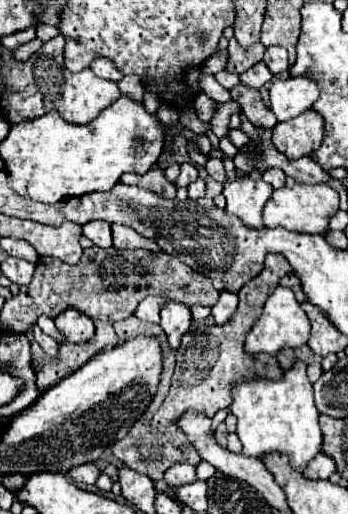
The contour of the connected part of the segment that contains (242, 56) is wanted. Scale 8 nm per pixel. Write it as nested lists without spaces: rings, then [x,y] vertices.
[[[231,38],[229,40],[229,64],[227,64],[227,70],[235,72],[235,74],[241,74],[241,72],[249,70],[251,66],[255,66],[261,61],[263,52],[265,52],[265,46],[261,42],[253,44],[249,48],[243,48],[243,46],[237,44],[235,38]]]

